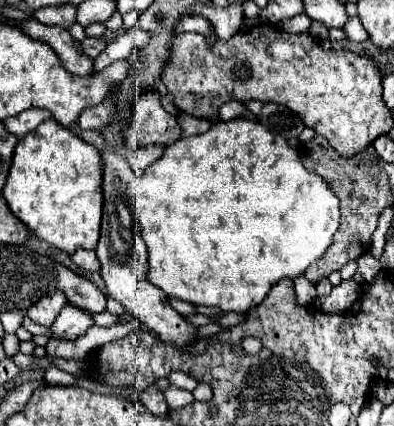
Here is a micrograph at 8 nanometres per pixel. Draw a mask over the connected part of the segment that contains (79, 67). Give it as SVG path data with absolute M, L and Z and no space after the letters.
M29 19L29 21L19 21L19 27L31 35L33 39L41 39L45 43L49 43L55 53L59 55L61 63L65 65L67 71L87 77L87 75L95 75L97 71L93 69L93 59L83 55L79 41L75 41L67 29L59 27L59 25L45 25L37 19Z

